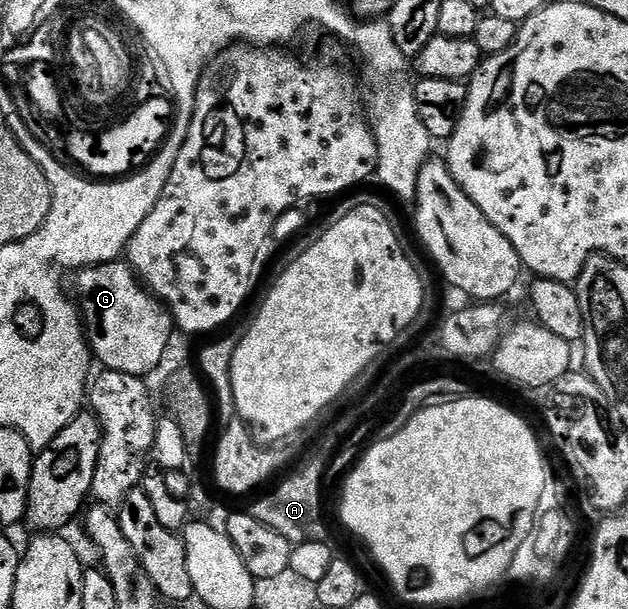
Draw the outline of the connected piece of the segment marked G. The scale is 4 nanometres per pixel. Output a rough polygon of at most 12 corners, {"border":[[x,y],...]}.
{"border":[[127,262],[75,272],[88,349],[145,377],[172,312]]}

